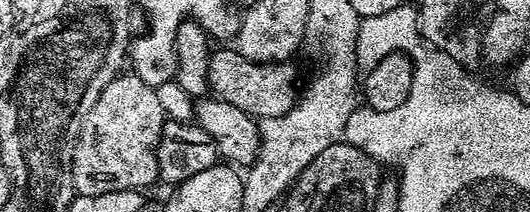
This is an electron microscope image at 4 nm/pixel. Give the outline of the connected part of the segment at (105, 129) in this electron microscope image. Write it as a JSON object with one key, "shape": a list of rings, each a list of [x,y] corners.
{"shape":[[[132,72],[119,73],[100,92],[96,104],[82,121],[78,144],[74,147],[72,180],[78,194],[100,196],[121,190],[145,191],[146,186],[159,181],[158,141],[168,114],[162,107],[157,89]]]}

